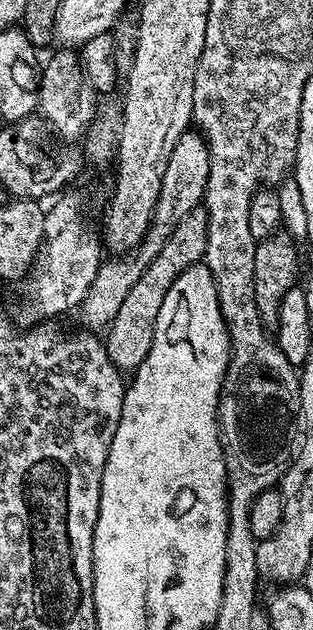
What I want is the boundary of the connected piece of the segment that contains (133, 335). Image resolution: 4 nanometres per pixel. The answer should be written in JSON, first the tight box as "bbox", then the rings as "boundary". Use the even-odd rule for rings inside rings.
{"bbox":[104,207,209,371],"boundary":[[[203,207],[196,208],[182,217],[167,238],[166,245],[159,251],[158,257],[147,266],[143,275],[134,283],[134,288],[126,295],[126,300],[122,301],[121,308],[109,324],[109,335],[104,339],[108,356],[121,371],[134,371],[149,355],[166,293],[182,272],[203,260],[208,232],[209,217]]]}

